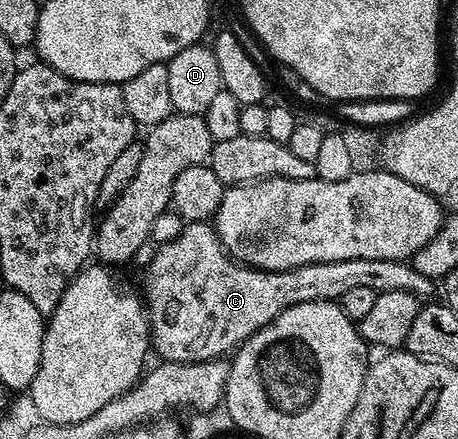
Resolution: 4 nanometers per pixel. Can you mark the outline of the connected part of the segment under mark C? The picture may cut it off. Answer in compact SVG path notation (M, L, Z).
M208 222L185 223L182 228L174 239L167 240L150 257L149 268L145 271L143 302L149 317L151 347L167 363L202 363L208 359L228 356L255 332L263 329L263 325L275 321L275 317L279 317L279 313L291 305L303 305L307 301L320 299L340 301L343 293L348 293L350 289L375 289L378 295L411 293L426 297L435 287L434 280L419 273L412 262L404 259L355 257L351 261L308 263L286 271L260 271L258 267L246 267L231 258L221 246L216 230Z

